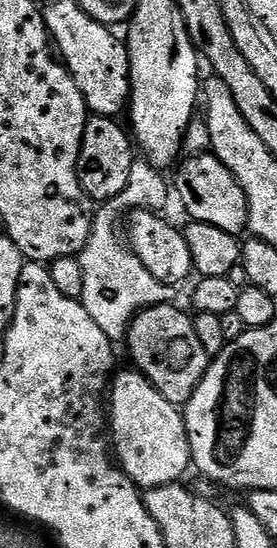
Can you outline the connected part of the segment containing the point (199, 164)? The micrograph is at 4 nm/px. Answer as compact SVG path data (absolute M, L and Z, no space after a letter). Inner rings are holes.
M212 152L189 155L176 176L178 196L191 221L212 224L237 237L247 229L247 196L238 181Z

